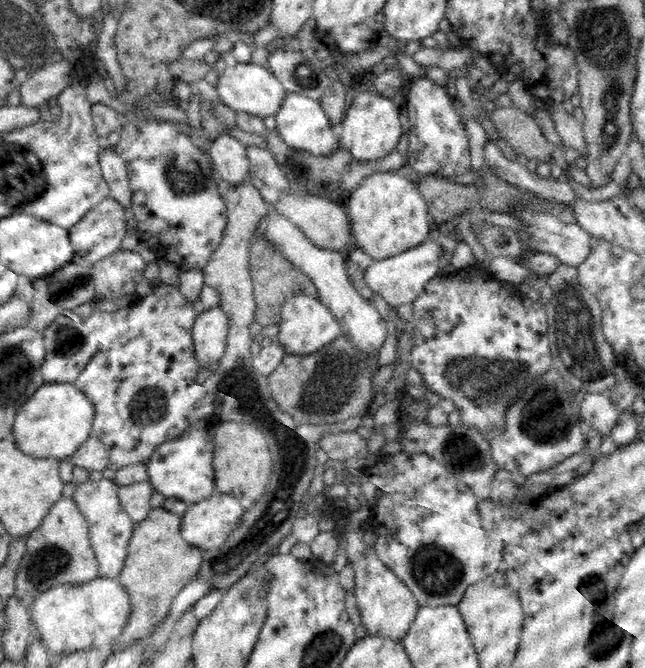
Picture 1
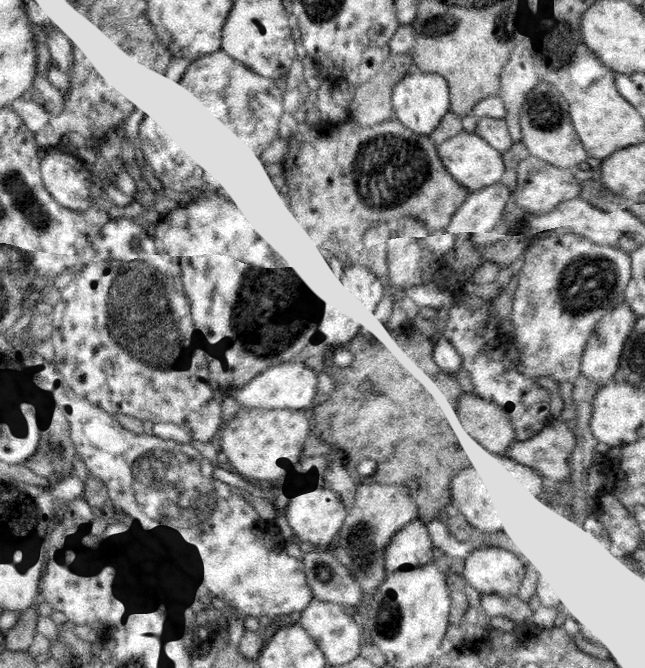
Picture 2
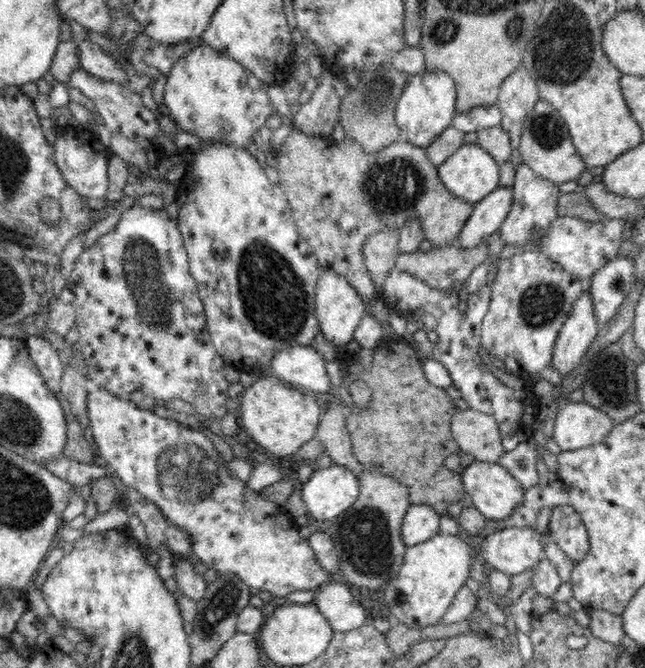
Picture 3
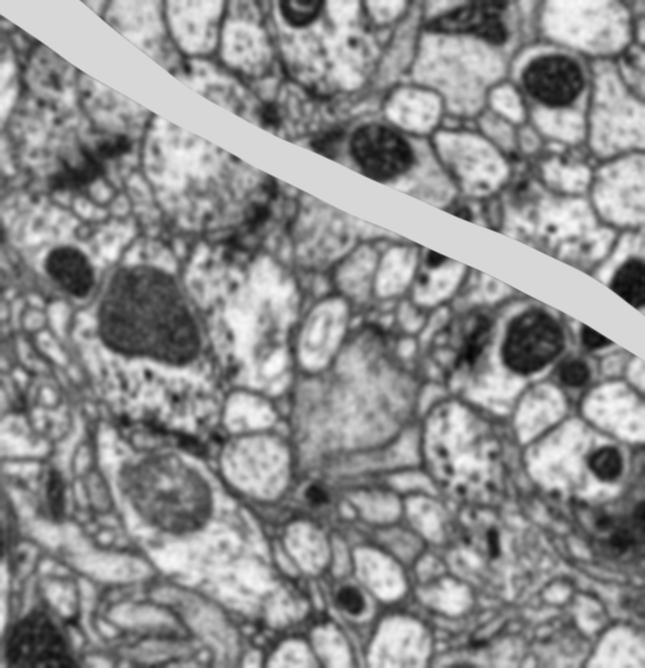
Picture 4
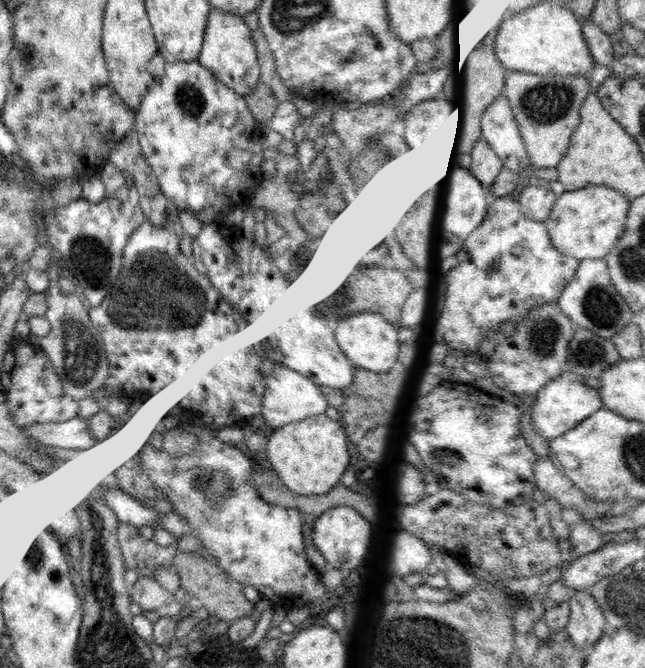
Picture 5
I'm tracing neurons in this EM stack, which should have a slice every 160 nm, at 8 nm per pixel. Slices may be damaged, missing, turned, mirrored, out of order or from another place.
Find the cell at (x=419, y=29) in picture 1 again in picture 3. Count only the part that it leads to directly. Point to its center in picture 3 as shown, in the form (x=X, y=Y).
(x=295, y=634)

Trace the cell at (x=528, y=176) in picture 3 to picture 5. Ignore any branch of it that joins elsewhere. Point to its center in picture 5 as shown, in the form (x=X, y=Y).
(x=536, y=204)

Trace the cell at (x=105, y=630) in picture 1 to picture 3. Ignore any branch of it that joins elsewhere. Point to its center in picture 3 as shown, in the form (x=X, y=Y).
(x=637, y=47)

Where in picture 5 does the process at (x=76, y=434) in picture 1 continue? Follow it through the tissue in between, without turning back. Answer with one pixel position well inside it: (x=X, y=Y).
(x=586, y=223)

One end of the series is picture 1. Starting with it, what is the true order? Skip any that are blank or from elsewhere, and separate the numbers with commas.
1, 5, 4, 2, 3

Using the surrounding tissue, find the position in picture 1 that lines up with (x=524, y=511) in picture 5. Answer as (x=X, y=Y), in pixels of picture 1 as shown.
(x=124, y=132)

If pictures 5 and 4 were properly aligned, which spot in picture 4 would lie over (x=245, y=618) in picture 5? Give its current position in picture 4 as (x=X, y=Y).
(x=208, y=624)

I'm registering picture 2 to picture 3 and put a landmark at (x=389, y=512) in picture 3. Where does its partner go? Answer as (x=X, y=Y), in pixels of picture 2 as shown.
(x=387, y=524)

